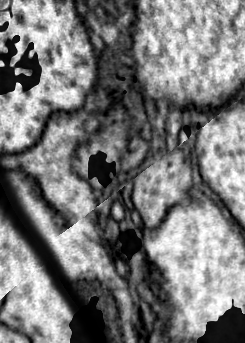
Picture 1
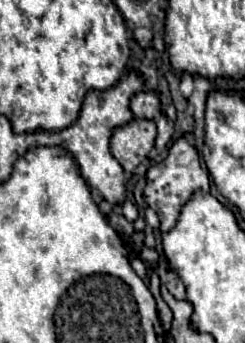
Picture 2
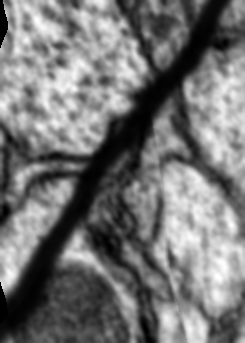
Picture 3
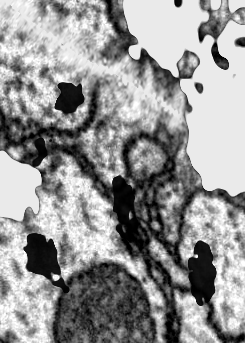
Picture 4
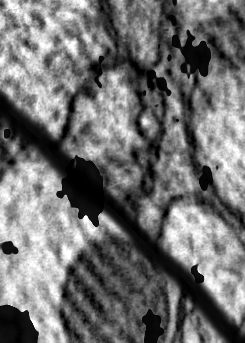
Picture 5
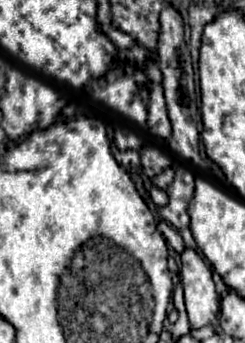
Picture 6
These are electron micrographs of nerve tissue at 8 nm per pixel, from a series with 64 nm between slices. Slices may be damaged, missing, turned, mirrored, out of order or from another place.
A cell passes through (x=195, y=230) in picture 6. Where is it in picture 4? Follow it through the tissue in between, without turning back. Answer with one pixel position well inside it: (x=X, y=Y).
(x=227, y=262)

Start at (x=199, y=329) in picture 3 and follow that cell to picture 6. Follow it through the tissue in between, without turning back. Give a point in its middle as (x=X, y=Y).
(x=201, y=299)

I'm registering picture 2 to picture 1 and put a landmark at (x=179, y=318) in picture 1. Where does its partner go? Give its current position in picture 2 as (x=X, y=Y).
(x=193, y=318)

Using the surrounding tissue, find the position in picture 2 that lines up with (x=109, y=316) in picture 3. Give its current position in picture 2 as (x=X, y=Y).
(x=132, y=312)

